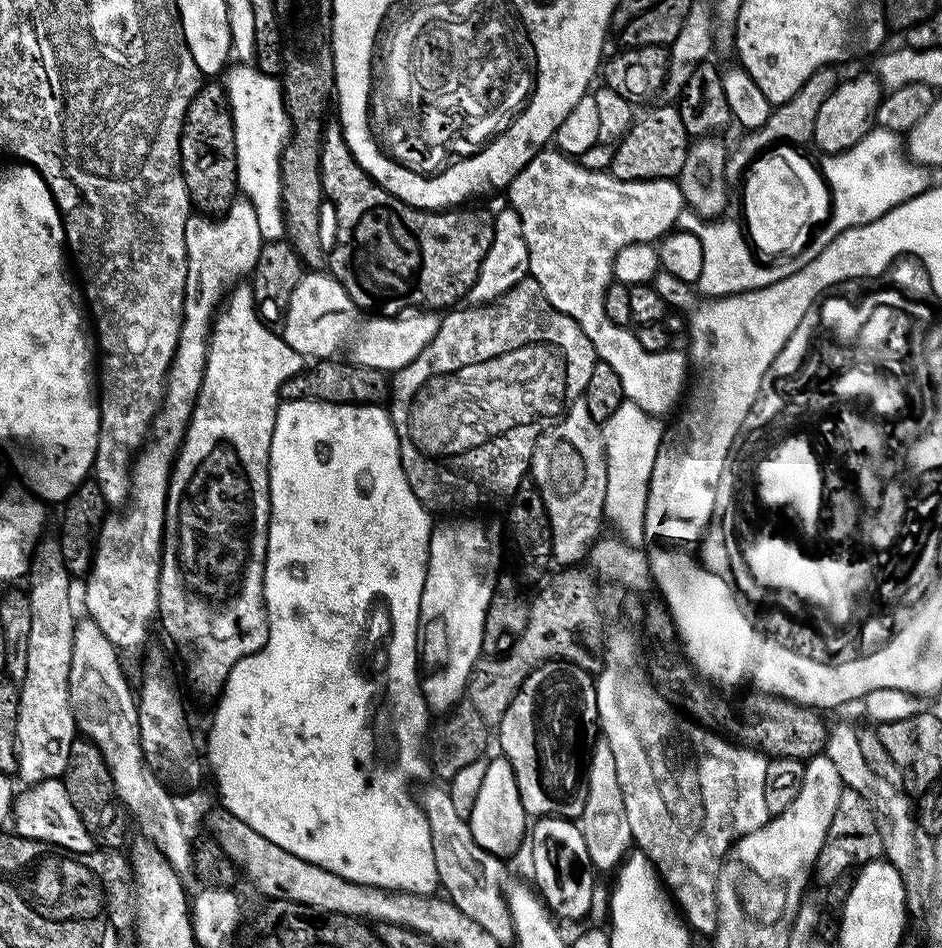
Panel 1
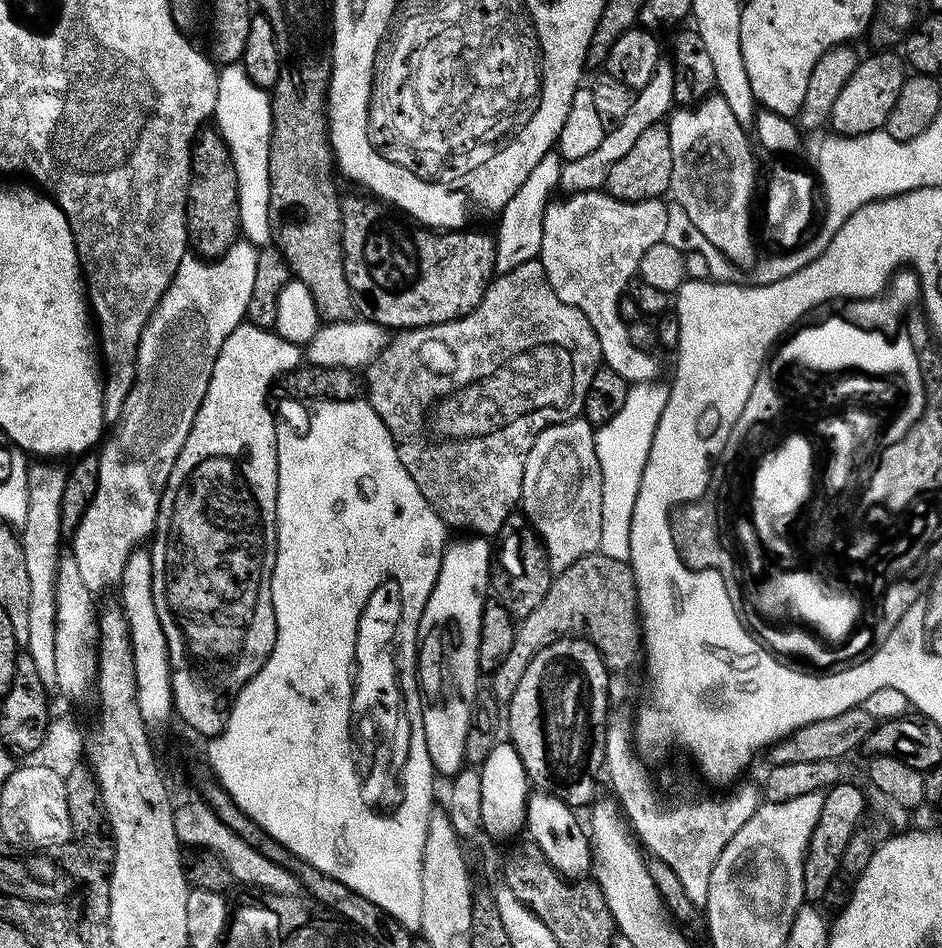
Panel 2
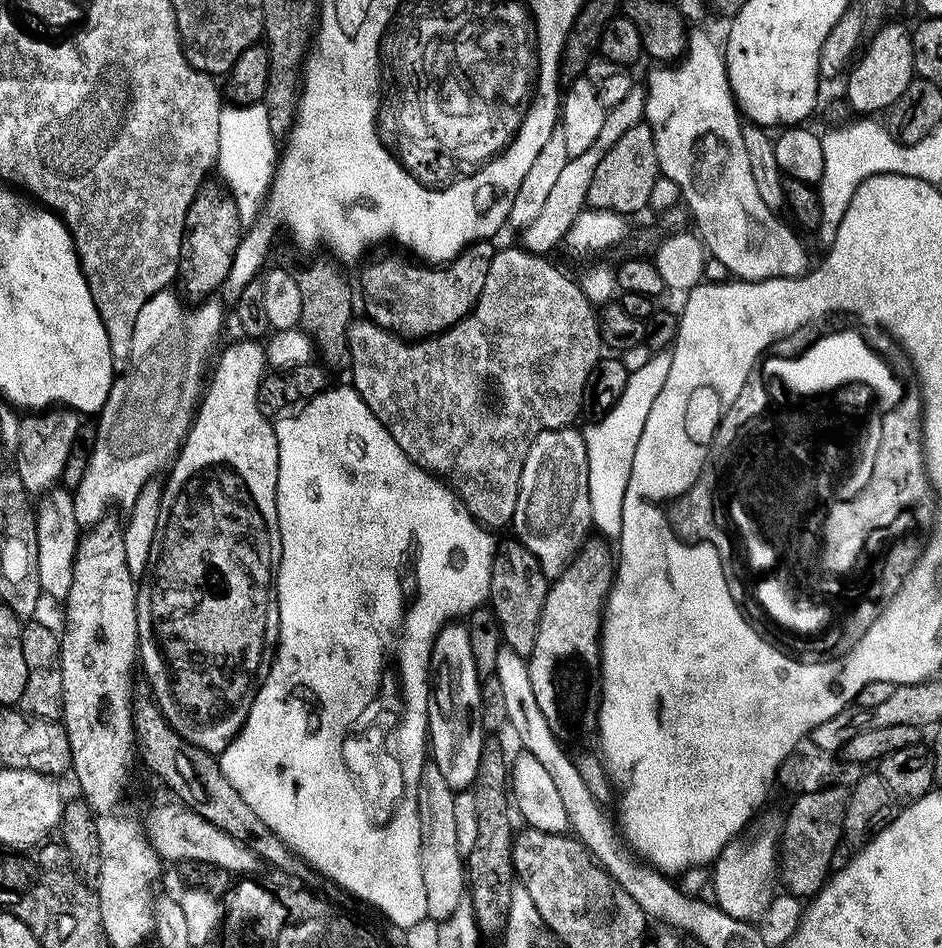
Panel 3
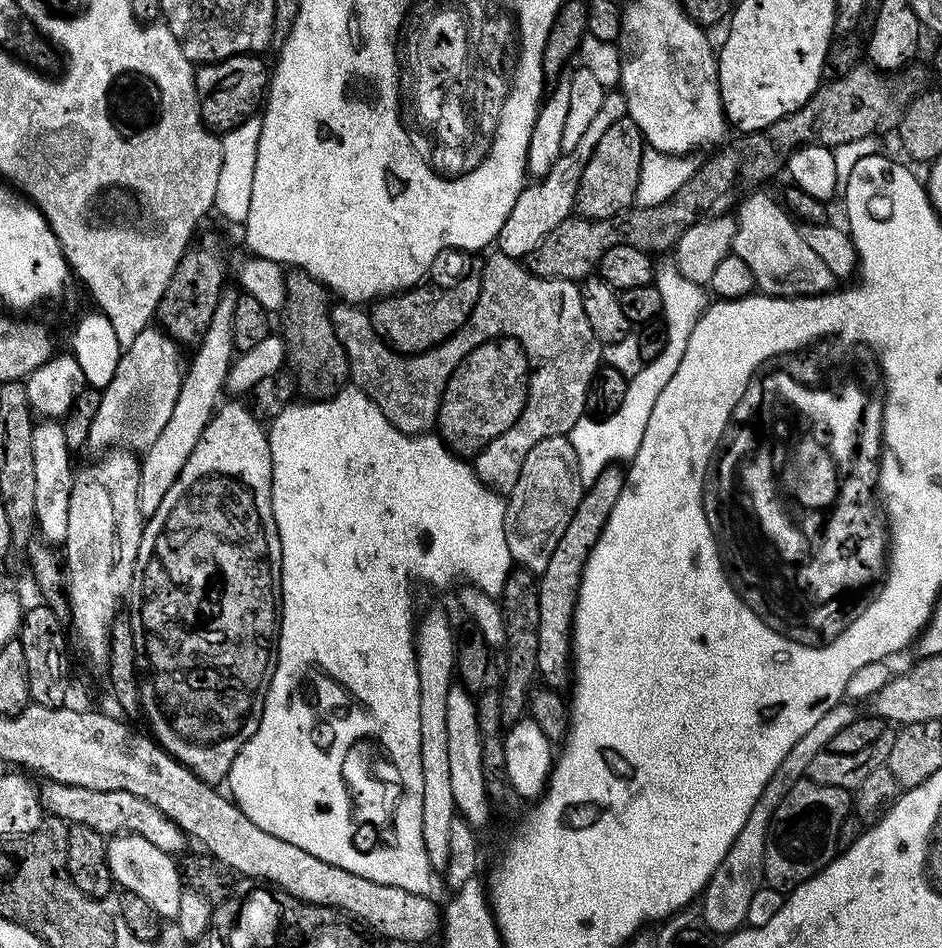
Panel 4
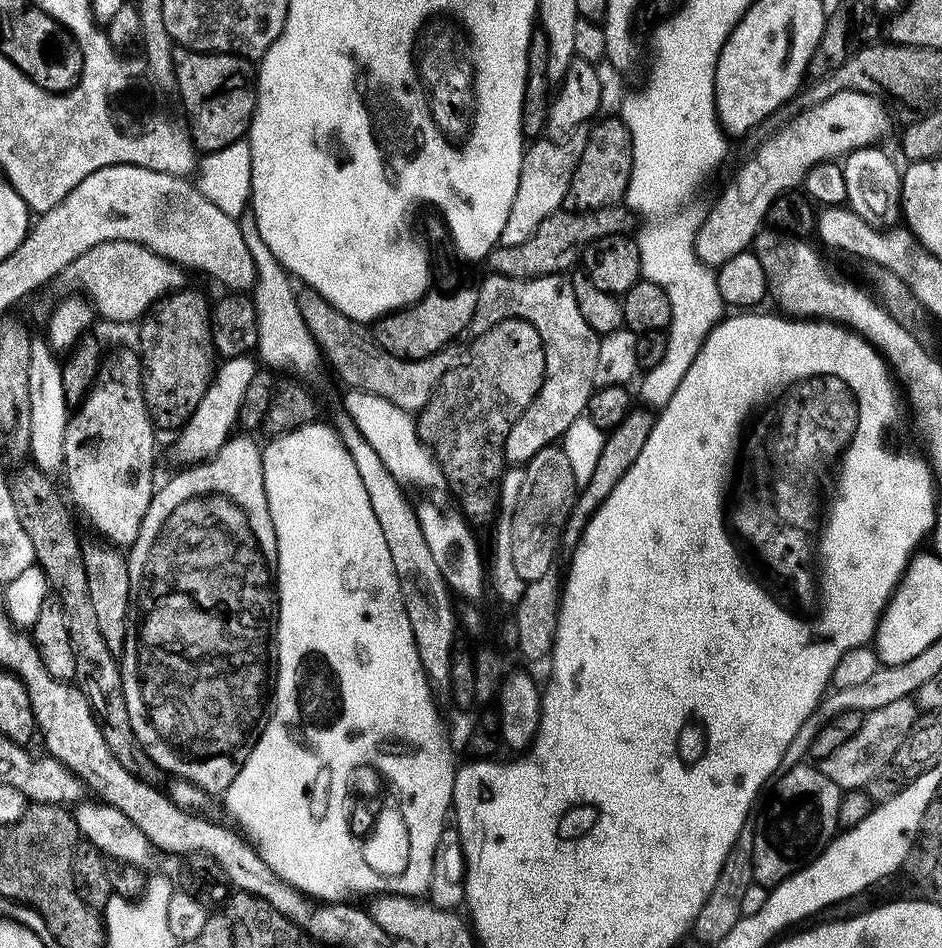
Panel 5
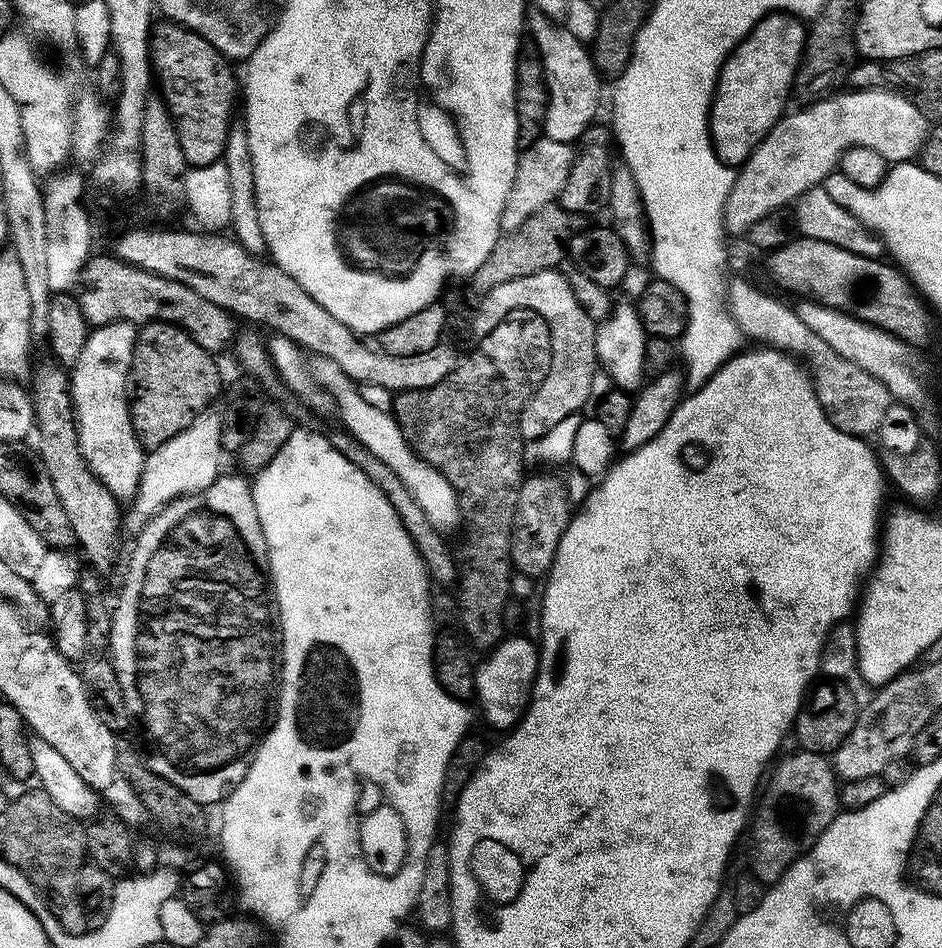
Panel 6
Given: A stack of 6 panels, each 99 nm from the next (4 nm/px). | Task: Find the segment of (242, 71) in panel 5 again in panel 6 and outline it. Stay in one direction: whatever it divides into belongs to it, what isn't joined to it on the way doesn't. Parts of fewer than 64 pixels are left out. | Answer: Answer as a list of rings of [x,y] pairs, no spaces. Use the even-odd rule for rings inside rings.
[[[164,18],[151,25],[148,54],[158,91],[164,98],[168,113],[176,119],[176,134],[180,139],[185,165],[206,167],[224,155],[232,116],[232,103],[237,103],[238,88],[228,84],[225,61],[216,49],[196,32]]]

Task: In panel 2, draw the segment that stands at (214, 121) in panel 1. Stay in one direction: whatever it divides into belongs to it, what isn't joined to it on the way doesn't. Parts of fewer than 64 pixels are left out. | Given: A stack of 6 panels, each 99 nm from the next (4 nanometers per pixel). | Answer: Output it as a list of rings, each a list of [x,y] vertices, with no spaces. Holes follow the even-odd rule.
[[[205,126],[192,141],[192,173],[188,179],[186,230],[189,245],[205,258],[221,256],[241,235],[239,178],[227,142],[215,127]]]

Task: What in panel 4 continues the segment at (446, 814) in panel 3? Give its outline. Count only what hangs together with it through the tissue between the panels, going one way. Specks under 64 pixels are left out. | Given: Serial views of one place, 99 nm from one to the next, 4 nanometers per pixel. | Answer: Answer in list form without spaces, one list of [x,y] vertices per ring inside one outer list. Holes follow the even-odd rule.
[[[444,609],[441,614],[430,614],[424,620],[424,626],[415,629],[416,665],[418,666],[419,684],[419,722],[422,746],[422,826],[424,841],[428,847],[428,860],[433,869],[442,870],[448,861],[450,852],[450,822],[457,819],[458,809],[454,802],[454,789],[450,783],[450,744],[446,742],[446,703],[449,690],[454,686],[456,665],[455,633],[450,628],[450,616]]]

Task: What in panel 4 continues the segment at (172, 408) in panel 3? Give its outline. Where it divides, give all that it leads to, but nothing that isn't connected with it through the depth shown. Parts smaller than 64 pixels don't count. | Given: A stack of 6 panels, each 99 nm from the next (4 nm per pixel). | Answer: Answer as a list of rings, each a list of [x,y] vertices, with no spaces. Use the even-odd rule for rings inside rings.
[[[149,326],[130,342],[130,346],[123,349],[118,362],[118,370],[114,370],[114,378],[101,391],[101,405],[94,415],[93,424],[90,426],[88,444],[91,447],[108,450],[113,446],[123,446],[128,450],[146,450],[158,442],[158,434],[166,427],[166,422],[170,422],[170,414],[174,414],[174,402],[178,402],[180,387],[184,381],[186,371],[185,361],[180,361],[181,345],[173,340],[163,328],[159,326]]]

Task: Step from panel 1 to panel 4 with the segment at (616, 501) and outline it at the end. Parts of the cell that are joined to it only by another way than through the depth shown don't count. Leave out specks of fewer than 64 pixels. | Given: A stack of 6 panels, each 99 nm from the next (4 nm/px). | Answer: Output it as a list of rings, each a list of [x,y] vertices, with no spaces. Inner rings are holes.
[[[668,262],[655,269],[654,283],[658,294],[662,294],[662,321],[665,326],[666,346],[653,361],[645,363],[641,372],[628,381],[626,398],[622,398],[622,406],[614,410],[614,414],[603,418],[581,418],[568,433],[567,438],[574,446],[574,454],[578,454],[578,474],[585,488],[594,486],[600,474],[613,467],[616,460],[631,461],[636,455],[638,446],[646,434],[646,426],[650,422],[650,410],[654,410],[654,402],[658,402],[658,394],[666,387],[666,382],[674,378],[674,370],[678,370],[678,362],[682,362],[682,354],[686,354],[686,342],[703,314],[706,307],[705,289],[699,284],[682,278],[675,263]]]

